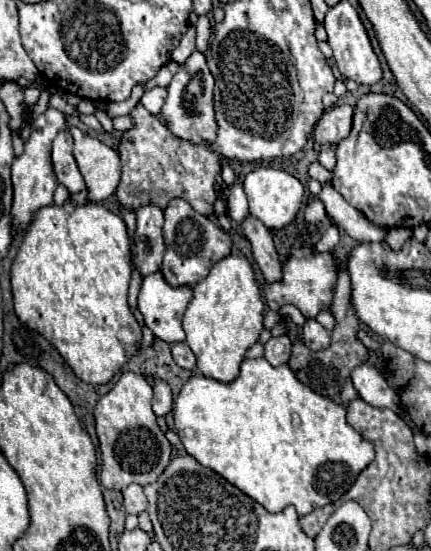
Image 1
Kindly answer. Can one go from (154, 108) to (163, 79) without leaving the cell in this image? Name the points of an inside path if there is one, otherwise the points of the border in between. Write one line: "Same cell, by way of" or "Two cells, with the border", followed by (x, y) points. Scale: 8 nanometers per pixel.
Two cells, with the border (144, 93), (148, 92), (148, 90), (152, 90), (154, 86), (162, 86), (163, 88), (167, 88)

